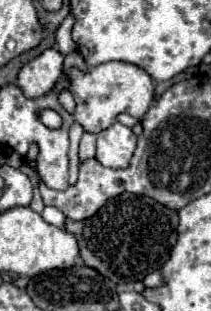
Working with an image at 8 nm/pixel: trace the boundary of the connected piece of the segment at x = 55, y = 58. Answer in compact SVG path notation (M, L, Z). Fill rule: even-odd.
M46 49L20 69L18 87L24 91L24 95L28 95L28 99L50 93L62 75L62 61L64 57L56 49Z

